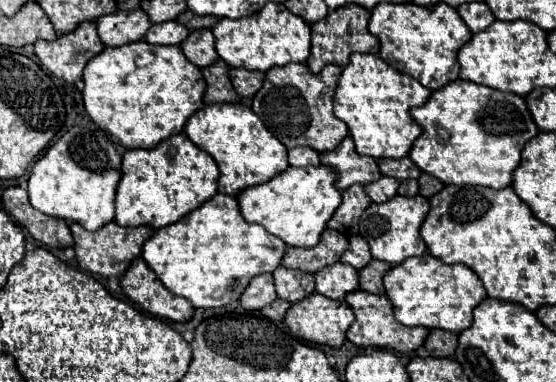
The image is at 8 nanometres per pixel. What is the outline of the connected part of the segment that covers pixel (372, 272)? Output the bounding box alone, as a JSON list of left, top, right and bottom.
[359,260,391,294]

